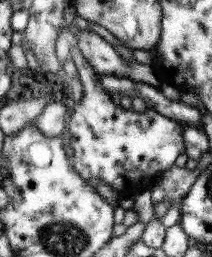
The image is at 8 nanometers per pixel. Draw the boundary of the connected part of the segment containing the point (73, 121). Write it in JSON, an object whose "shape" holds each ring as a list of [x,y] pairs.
{"shape":[[[72,42],[69,54],[83,87],[80,101],[69,104],[67,116],[71,134],[69,148],[73,151],[70,161],[75,174],[93,188],[95,182],[101,181],[110,185],[118,197],[132,199],[139,190],[150,189],[161,173],[173,165],[175,158],[184,153],[182,126],[155,110],[137,113],[114,105],[111,95],[96,80],[95,70]]]}

